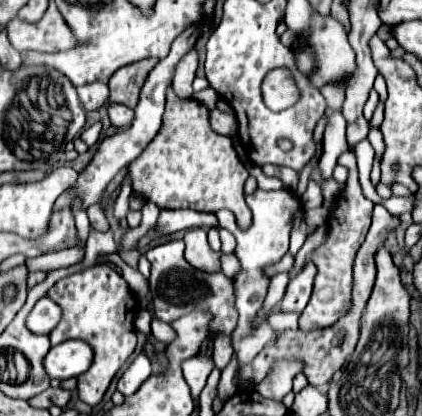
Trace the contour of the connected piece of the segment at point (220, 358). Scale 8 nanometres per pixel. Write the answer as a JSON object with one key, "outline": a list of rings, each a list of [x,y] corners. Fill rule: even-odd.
{"outline":[[[217,335],[215,349],[213,349],[215,367],[219,371],[223,371],[227,367],[227,363],[231,361],[231,355],[233,355],[233,349],[231,349],[231,343],[229,343],[229,335]]]}

